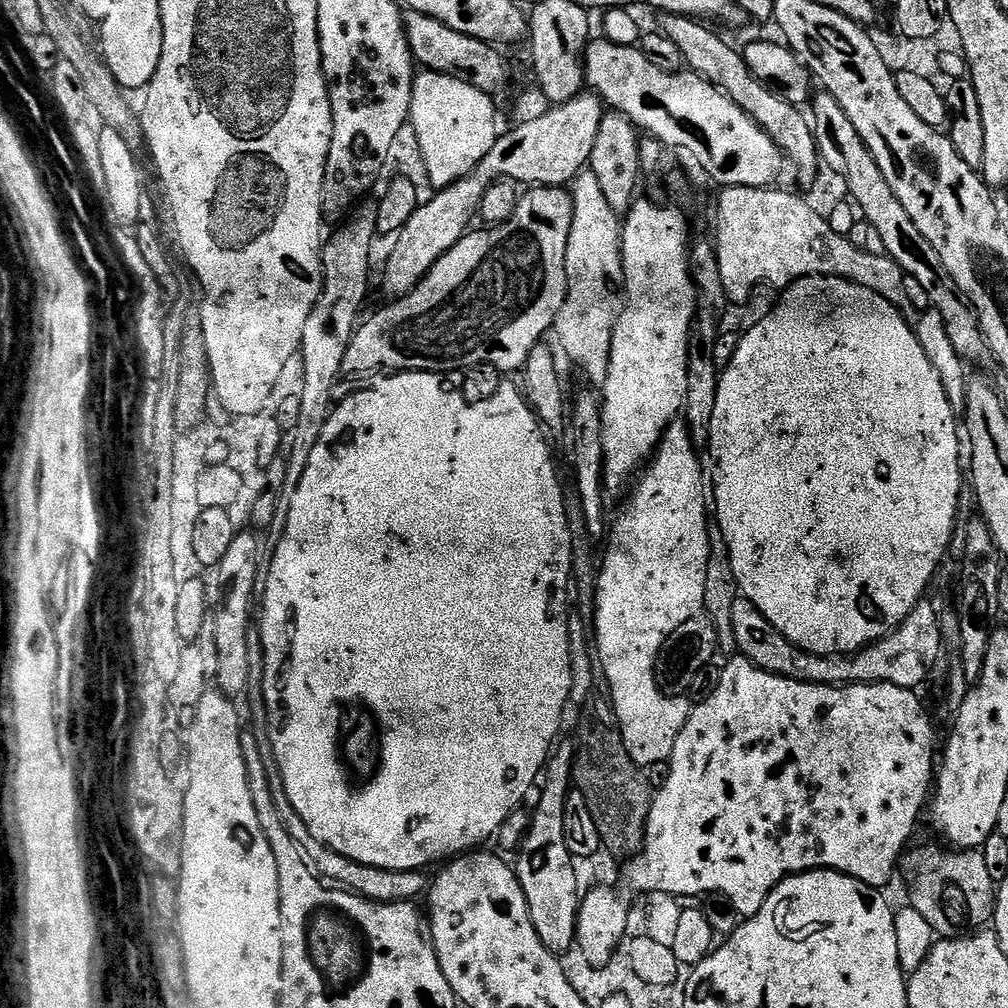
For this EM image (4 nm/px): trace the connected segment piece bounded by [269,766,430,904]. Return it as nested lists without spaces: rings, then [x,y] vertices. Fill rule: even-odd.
[[[274,766],[271,767],[271,780],[270,798],[274,798],[274,806],[278,810],[278,818],[282,818],[282,826],[286,826],[290,838],[294,838],[300,851],[304,853],[313,869],[325,881],[335,882],[337,885],[345,884],[340,886],[355,892],[356,895],[362,896],[366,900],[373,900],[376,904],[406,904],[415,901],[417,899],[415,896],[423,897],[425,895],[430,880],[429,877],[424,877],[423,871],[395,872],[381,868],[367,868],[365,864],[355,864],[353,860],[346,859],[325,844],[319,844],[310,834],[310,830],[306,830],[306,822],[302,822],[302,818],[298,818],[298,810],[294,810],[294,806],[290,806],[290,798],[284,789],[280,771]],[[332,880],[337,880],[337,882]]]

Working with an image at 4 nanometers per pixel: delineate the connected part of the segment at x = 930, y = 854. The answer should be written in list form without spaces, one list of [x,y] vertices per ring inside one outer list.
[[[943,847],[909,851],[903,857],[902,868],[908,871],[908,892],[912,895],[910,907],[930,922],[937,937],[956,938],[969,930],[983,929],[991,921],[996,888],[986,870],[983,851]]]

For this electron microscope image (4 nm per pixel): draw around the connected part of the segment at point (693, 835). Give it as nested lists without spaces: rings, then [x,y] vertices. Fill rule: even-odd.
[[[739,654],[729,660],[732,661],[724,669],[719,669],[712,693],[691,709],[687,722],[677,734],[668,764],[668,777],[652,797],[648,825],[644,828],[644,847],[627,861],[629,882],[643,894],[664,892],[673,898],[700,896],[703,892],[721,892],[728,899],[725,901],[744,918],[755,916],[772,889],[798,872],[831,868],[834,872],[853,876],[871,888],[883,889],[882,886],[891,878],[892,871],[898,868],[898,861],[905,851],[904,843],[911,838],[912,831],[916,828],[920,807],[923,804],[925,807],[934,780],[932,724],[916,697],[917,693],[911,688],[893,684],[807,684],[801,680],[775,676]]]

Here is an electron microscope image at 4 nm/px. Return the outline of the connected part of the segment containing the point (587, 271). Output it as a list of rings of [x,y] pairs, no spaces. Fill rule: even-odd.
[[[589,170],[579,172],[574,181],[574,203],[576,215],[574,226],[570,230],[570,238],[566,246],[566,278],[568,279],[568,293],[564,298],[562,310],[558,310],[558,318],[554,325],[554,337],[560,343],[559,351],[569,356],[580,367],[580,372],[596,386],[603,386],[606,374],[610,368],[610,350],[614,338],[615,322],[612,320],[612,298],[606,290],[608,286],[618,286],[624,279],[623,262],[621,260],[621,217],[616,216],[614,210],[606,202],[602,194],[601,184]]]

